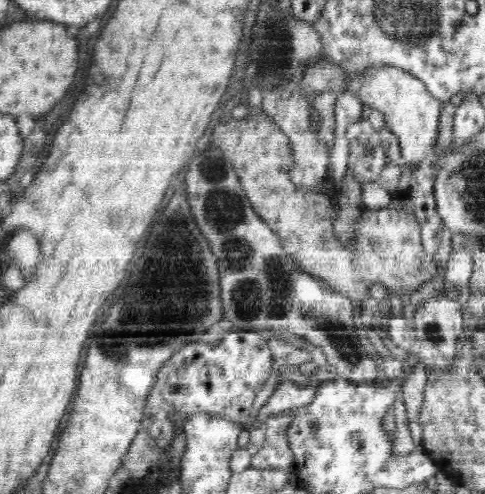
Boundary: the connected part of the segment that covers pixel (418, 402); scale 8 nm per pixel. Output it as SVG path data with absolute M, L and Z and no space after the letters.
M414 368L408 378L402 384L401 392L403 393L406 411L408 411L408 421L410 423L410 433L414 439L416 447L422 446L422 431L418 425L418 414L421 412L424 403L424 392L427 385L429 372L424 372L424 368Z

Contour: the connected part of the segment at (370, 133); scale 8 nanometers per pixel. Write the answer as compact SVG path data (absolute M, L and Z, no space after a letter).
M363 117L349 124L345 135L349 144L347 168L353 179L361 186L377 181L389 161L380 145L379 131Z

